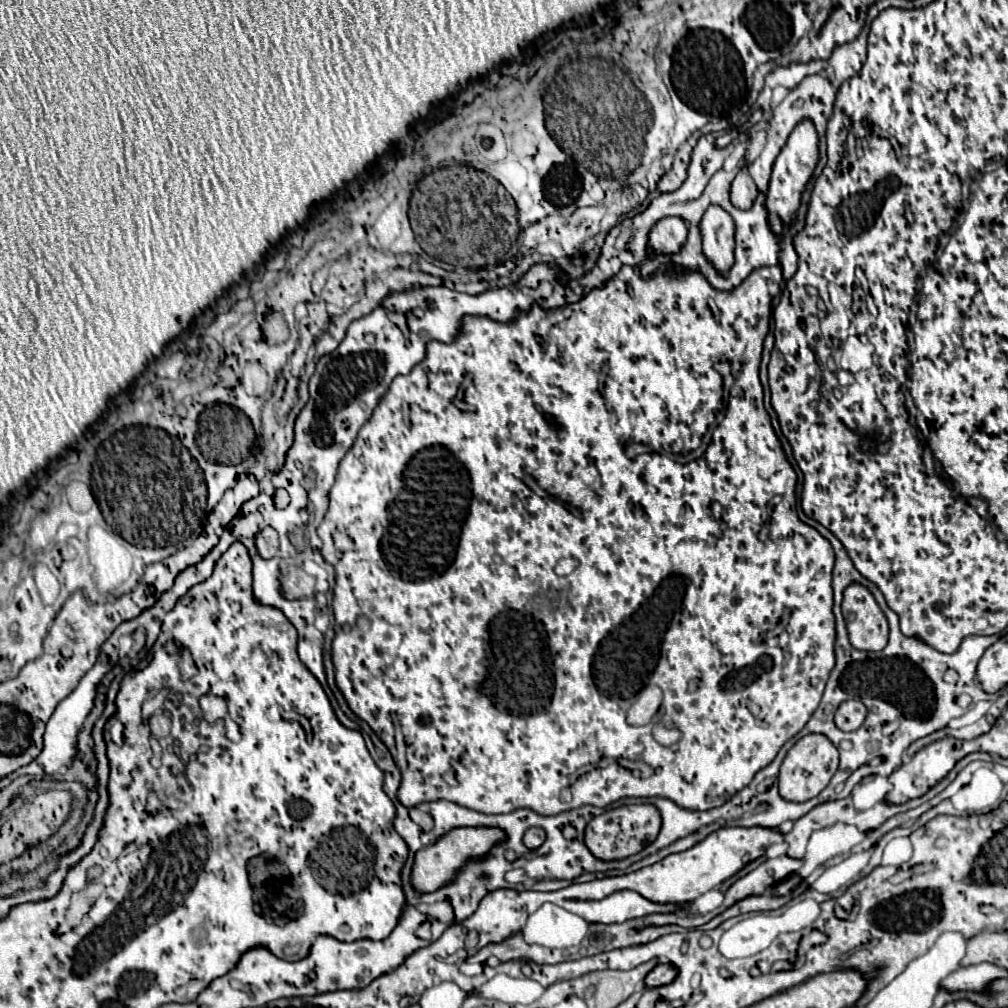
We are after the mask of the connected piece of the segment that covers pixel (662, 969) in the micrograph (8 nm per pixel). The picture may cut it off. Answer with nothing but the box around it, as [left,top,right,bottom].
[645,964,677,986]

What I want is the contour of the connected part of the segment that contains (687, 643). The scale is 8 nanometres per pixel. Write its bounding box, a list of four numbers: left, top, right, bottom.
[317,265,835,816]

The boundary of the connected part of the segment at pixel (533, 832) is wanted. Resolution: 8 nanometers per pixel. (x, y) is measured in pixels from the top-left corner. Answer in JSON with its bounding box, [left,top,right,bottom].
[523,827,546,850]

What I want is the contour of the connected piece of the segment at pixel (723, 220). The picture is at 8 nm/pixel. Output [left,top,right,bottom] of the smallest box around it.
[701,204,735,272]

